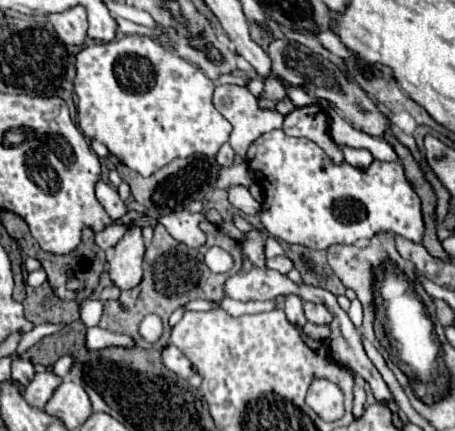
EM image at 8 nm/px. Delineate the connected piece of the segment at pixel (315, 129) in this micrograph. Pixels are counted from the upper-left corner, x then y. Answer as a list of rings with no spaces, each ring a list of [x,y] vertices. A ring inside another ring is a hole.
[[[305,106],[305,108],[295,108],[291,114],[285,116],[283,122],[283,130],[289,136],[303,136],[309,138],[313,142],[317,142],[335,164],[343,162],[343,154],[341,150],[333,144],[333,140],[329,138],[329,120],[323,108],[319,106]]]

